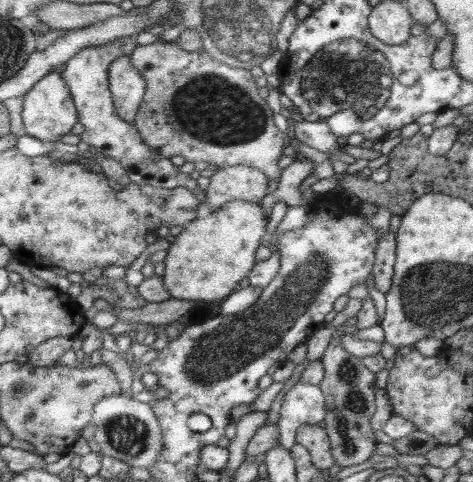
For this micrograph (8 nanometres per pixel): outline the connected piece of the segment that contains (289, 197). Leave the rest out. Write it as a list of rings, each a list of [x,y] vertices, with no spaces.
[[[310,159],[293,161],[291,165],[282,169],[278,189],[269,194],[273,194],[276,202],[286,203],[288,207],[307,205],[303,201],[300,187],[315,166],[316,163]]]

